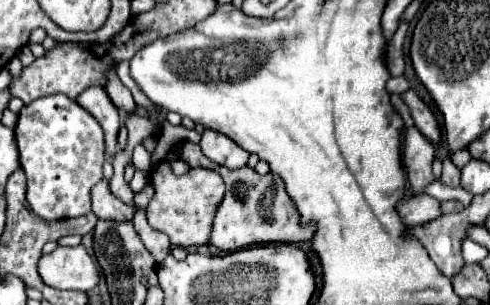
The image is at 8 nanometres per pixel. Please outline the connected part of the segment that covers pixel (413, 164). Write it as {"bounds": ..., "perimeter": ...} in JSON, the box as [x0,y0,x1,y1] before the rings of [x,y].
{"bounds":[404,127,434,193],"perimeter":[[[416,127],[406,129],[404,135],[404,167],[408,181],[412,185],[414,193],[420,193],[424,185],[434,181],[432,175],[432,161],[434,161],[434,145],[422,137],[422,133]]]}

